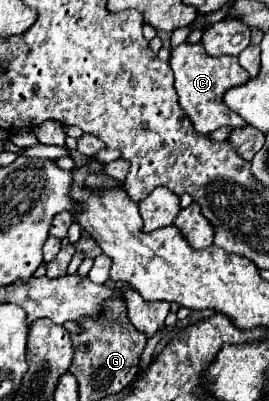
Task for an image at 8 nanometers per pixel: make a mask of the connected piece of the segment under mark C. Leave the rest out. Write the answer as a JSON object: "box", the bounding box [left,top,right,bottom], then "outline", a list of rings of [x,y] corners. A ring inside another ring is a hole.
{"box":[168,42,250,134],"outline":[[[184,42],[178,48],[172,48],[168,64],[176,78],[178,102],[182,106],[182,110],[190,116],[190,120],[198,132],[210,134],[222,126],[232,126],[232,128],[246,126],[246,122],[222,102],[222,96],[226,90],[230,90],[238,84],[246,84],[250,78],[248,72],[238,64],[236,56],[210,56],[210,54],[206,54],[202,44]]]}

